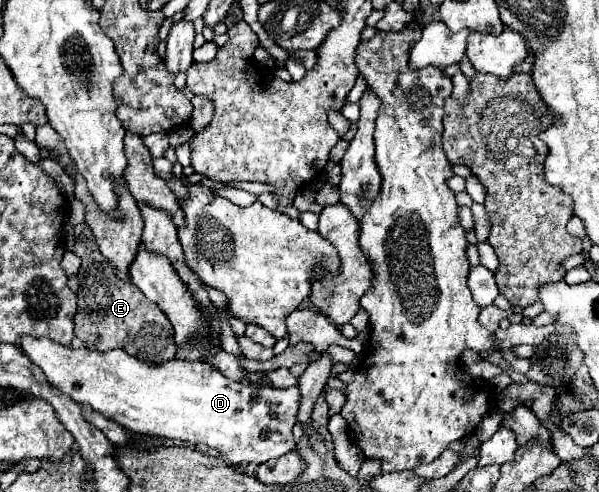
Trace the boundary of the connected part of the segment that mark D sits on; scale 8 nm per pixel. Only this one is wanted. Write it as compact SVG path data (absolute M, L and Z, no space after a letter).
M21 336L19 348L63 394L91 406L131 432L181 440L191 446L205 444L215 448L229 466L241 462L263 464L295 448L291 434L299 408L299 390L295 386L257 388L237 384L205 362L173 358L165 364L149 364L119 348L109 352L75 350L51 338Z

